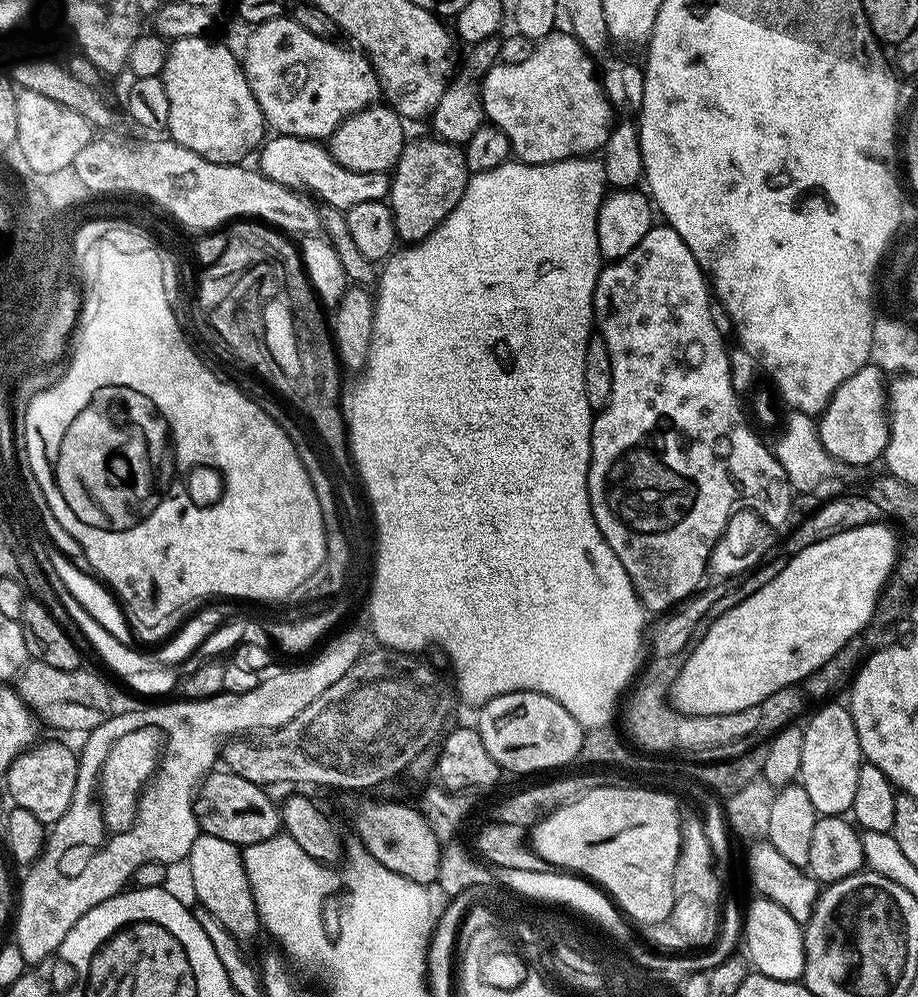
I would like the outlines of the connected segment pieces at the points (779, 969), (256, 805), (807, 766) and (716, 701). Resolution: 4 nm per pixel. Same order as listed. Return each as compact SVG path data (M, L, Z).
M756 896L752 901L747 901L746 911L742 916L742 944L748 947L747 959L751 967L761 972L766 978L778 978L779 980L799 981L804 975L804 929L778 902L770 902L764 896Z
M213 770L204 777L194 793L196 821L201 833L214 835L223 841L247 846L266 842L282 832L282 812L265 789L254 782L246 782L238 774L227 770Z
M843 703L828 704L813 711L803 725L802 762L798 783L806 790L814 810L820 816L844 816L851 813L854 790L858 790L858 770L862 763L858 730L854 730L852 716Z
M877 522L877 523L873 523L873 524L866 524L866 525L860 525L860 526L858 526L858 527L857 527L857 528L854 528L854 529L846 529L846 530L842 530L842 531L841 531L841 532L840 532L840 533L836 533L836 534L834 534L834 535L833 535L833 536L832 536L832 537L827 537L827 538L826 538L826 539L824 539L824 540L822 540L822 541L816 541L816 542L814 542L814 544L813 544L813 545L810 545L810 546L808 546L808 547L806 547L806 548L805 548L805 549L804 549L804 550L802 550L802 551L801 551L801 552L800 552L800 553L798 553L798 554L796 554L796 555L789 555L789 556L788 556L788 557L787 557L787 560L786 560L786 563L785 563L785 564L784 564L784 565L783 565L783 568L782 568L782 570L781 570L781 572L780 572L780 573L779 573L779 574L778 574L778 576L777 576L777 577L776 577L776 578L774 578L774 579L773 579L773 580L772 580L772 581L771 581L771 582L769 582L769 583L767 583L767 584L766 584L766 586L762 586L762 588L761 588L761 589L758 589L758 591L757 591L757 592L756 592L756 593L754 593L754 594L752 594L752 595L751 595L751 596L749 596L749 597L748 597L748 598L746 598L746 600L745 600L745 601L742 601L742 602L740 602L740 603L738 603L738 606L734 606L734 608L733 608L733 609L728 609L728 610L726 610L726 612L725 612L725 613L724 613L724 614L722 614L722 616L721 616L721 617L720 617L720 618L718 618L718 619L717 619L717 620L716 620L716 621L715 621L715 622L714 622L714 623L713 623L713 624L712 624L712 625L711 625L711 626L710 626L710 628L709 628L709 629L708 629L708 630L707 630L707 631L706 631L706 634L705 634L705 637L704 637L704 638L702 638L702 640L701 640L701 641L698 641L698 642L696 642L696 643L693 643L693 644L692 644L692 645L691 645L691 648L690 648L690 651L689 651L689 652L688 652L688 653L687 653L687 656L686 656L686 658L685 658L685 664L684 664L684 665L683 665L683 666L682 666L682 670L681 670L681 672L680 672L680 673L679 673L679 674L678 674L678 676L677 676L677 678L676 678L676 680L675 680L675 681L674 681L674 682L673 682L673 684L672 684L672 686L671 686L671 689L670 689L670 704L671 704L671 706L672 706L672 708L674 708L674 709L676 709L676 710L677 710L677 711L679 711L679 712L680 712L680 713L681 713L681 714L683 714L683 715L688 715L688 716L692 716L692 715L716 715L716 714L734 714L734 712L735 712L735 711L746 711L746 710L748 710L748 709L759 709L759 707L760 707L760 703L761 703L761 702L762 702L762 701L764 701L764 700L765 700L765 699L766 699L766 698L770 698L770 694L774 694L774 693L775 693L775 692L777 692L777 691L778 691L778 690L782 690L782 689L783 689L783 688L790 688L790 687L793 687L793 686L796 686L796 685L799 685L799 684L800 684L800 683L801 683L801 682L804 682L804 681L807 681L807 680L808 680L808 679L809 679L809 678L812 678L812 677L808 677L808 678L807 678L807 676L812 676L812 675L814 675L814 674L815 674L815 672L816 672L816 671L818 671L818 672L817 672L817 673L819 673L819 672L820 672L820 671L821 671L821 669L823 669L823 668L824 668L824 667L825 667L825 666L828 666L828 665L831 665L831 664L832 664L832 663L833 663L833 661L832 661L832 662L831 662L831 660L832 660L832 659L834 659L834 658L835 658L835 656L836 656L836 655L838 655L838 654L839 654L839 652L841 652L841 653L843 653L843 652L844 652L844 651L845 651L845 649L846 649L846 646L847 646L847 643L848 643L848 642L850 642L850 640L851 640L851 639L854 639L854 638L856 638L856 637L859 637L859 636L860 636L860 635L861 635L861 633L862 633L862 632L863 632L863 631L864 631L864 629L865 629L865 628L866 628L866 627L867 627L867 625L868 625L868 624L869 624L869 623L870 623L870 622L871 622L871 620L872 620L872 618L873 618L873 617L874 617L874 615L875 615L875 614L876 614L876 604L877 604L877 603L878 603L878 602L879 602L879 598L880 598L880 594L881 594L881 592L882 592L882 591L884 591L884 588L885 588L885 587L887 587L887 585L888 585L888 580L889 580L889 579L890 579L890 578L891 578L891 576L892 576L892 572L893 572L893 571L894 571L894 570L895 570L895 566L896 566L896 561L897 561L897 557L898 557L898 540L895 540L895 538L894 538L894 536L893 536L893 534L892 534L892 532L891 532L891 530L890 530L890 529L888 529L888 528L887 528L887 526L886 526L886 525L884 525L884 522Z

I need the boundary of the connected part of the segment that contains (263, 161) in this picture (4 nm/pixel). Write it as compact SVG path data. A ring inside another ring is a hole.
M279 134L273 135L271 138L273 140L265 139L263 141L258 152L258 156L260 155L258 168L266 178L287 188L303 190L309 197L315 198L317 201L320 199L321 205L341 210L346 210L358 202L374 202L387 197L390 183L388 172L346 170L346 166L339 164L323 143L315 140L303 140L297 136Z

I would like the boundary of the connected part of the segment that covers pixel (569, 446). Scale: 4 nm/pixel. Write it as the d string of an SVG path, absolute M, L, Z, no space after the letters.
M577 158L574 160L555 160L549 164L521 164L509 162L494 166L494 170L485 172L473 172L469 175L468 185L454 210L450 210L448 217L428 235L425 240L417 244L409 244L401 247L399 251L383 261L378 272L378 283L374 289L374 326L372 327L372 341L368 360L359 373L360 381L352 392L352 397L346 406L346 440L350 445L350 456L354 461L355 471L360 471L364 479L364 488L372 499L372 512L376 515L376 577L372 580L372 601L368 604L368 616L372 619L372 632L376 635L375 643L397 652L409 654L423 653L423 648L431 644L441 644L452 668L456 671L454 688L468 704L479 706L490 702L490 698L498 698L502 694L511 692L537 692L546 694L546 698L554 698L558 706L566 706L570 714L585 730L594 728L607 728L613 723L612 715L616 712L616 703L624 692L628 683L633 683L640 662L640 643L645 643L644 616L646 609L640 603L640 595L632 584L630 574L626 574L626 566L618 562L618 554L610 550L606 538L602 538L602 530L598 530L596 519L590 506L588 497L588 467L592 457L592 422L594 409L590 402L586 402L586 382L584 381L584 355L588 340L594 334L594 313L592 310L592 295L596 289L596 280L600 276L601 263L598 261L598 249L596 247L596 210L604 201L606 195L606 181L604 179L604 162L600 158Z

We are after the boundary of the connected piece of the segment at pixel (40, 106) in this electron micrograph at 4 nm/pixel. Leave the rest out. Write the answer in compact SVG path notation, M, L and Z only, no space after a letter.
M23 90L16 94L16 143L22 146L23 157L32 171L51 174L54 170L72 167L74 158L94 139L91 124L74 110L66 110L62 102L54 102L42 94Z

